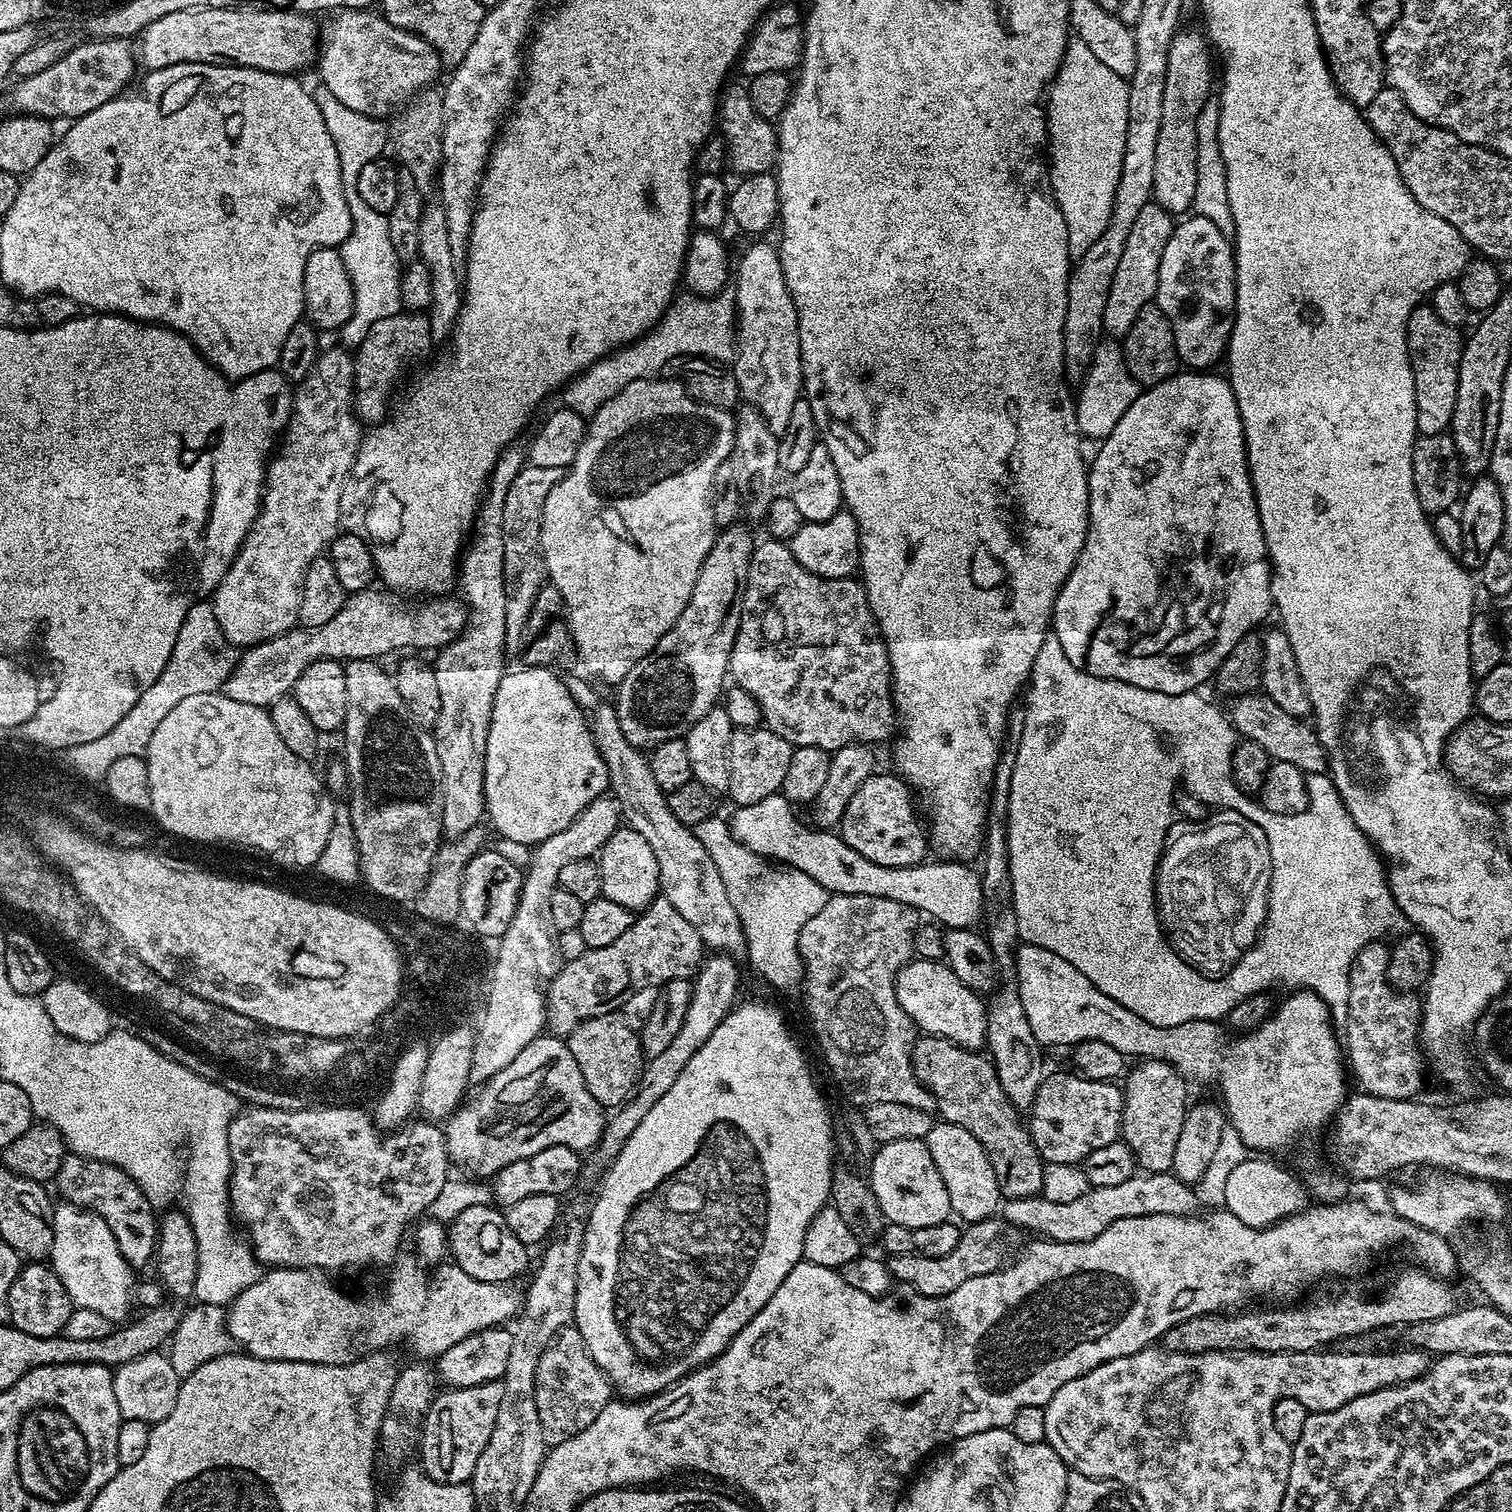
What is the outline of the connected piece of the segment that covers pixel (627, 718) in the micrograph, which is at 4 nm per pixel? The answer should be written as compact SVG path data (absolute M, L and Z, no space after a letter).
M735 524L717 533L710 554L703 560L702 569L690 594L690 601L678 616L678 621L658 640L658 645L641 662L635 663L626 678L617 685L614 703L626 740L641 750L650 750L664 741L683 737L704 714L721 699L728 676L729 658L737 638L741 622L744 586L748 580L749 558L752 556L754 539L751 534Z

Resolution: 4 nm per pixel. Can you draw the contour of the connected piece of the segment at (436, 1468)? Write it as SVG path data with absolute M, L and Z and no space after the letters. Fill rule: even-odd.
M503 1379L487 1380L473 1388L448 1388L437 1395L430 1405L427 1416L423 1419L420 1433L418 1459L420 1458L425 1475L438 1483L468 1484L474 1474L474 1466L478 1466L478 1458L482 1450L486 1450L486 1442L490 1442L490 1434L494 1434L494 1421L498 1418L498 1406L502 1403Z

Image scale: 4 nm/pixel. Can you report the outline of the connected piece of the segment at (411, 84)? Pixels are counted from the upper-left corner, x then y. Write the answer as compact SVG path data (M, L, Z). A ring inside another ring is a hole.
M346 8L327 17L329 20L322 24L318 32L319 83L330 94L334 94L338 102L350 106L350 110L358 110L358 114L384 118L393 110L399 109L420 89L435 85L436 75L442 71L442 65L440 55L420 36L394 26L389 20L384 19L383 15L373 12Z

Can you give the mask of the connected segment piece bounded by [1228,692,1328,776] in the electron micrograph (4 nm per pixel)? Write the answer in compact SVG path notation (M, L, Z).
M1263 692L1239 696L1231 704L1232 712L1229 711L1228 716L1233 728L1243 739L1258 742L1273 761L1292 763L1308 776L1327 773L1328 758L1324 755L1324 748L1315 729L1305 719L1287 714L1282 706Z

